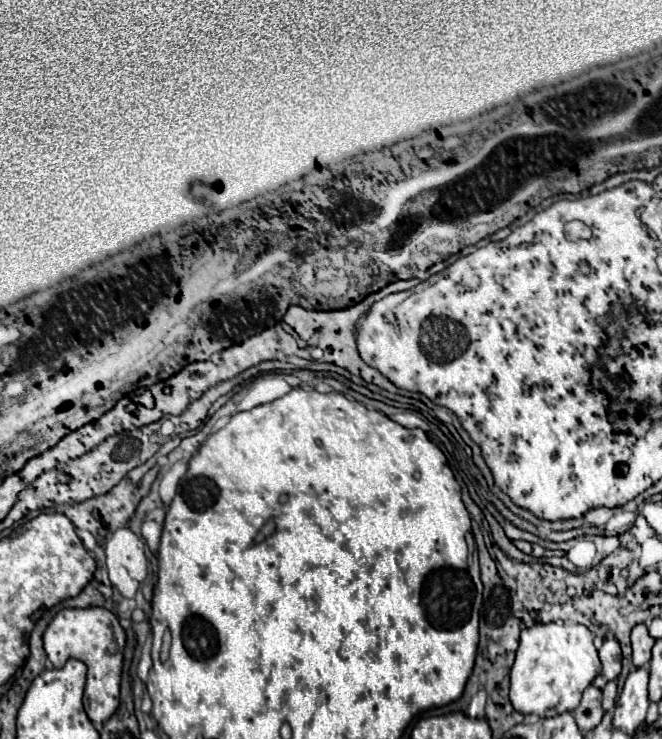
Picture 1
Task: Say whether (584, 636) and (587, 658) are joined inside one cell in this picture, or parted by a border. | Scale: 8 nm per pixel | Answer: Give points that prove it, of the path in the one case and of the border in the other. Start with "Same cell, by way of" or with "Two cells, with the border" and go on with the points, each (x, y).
Same cell, by way of (583, 656)

